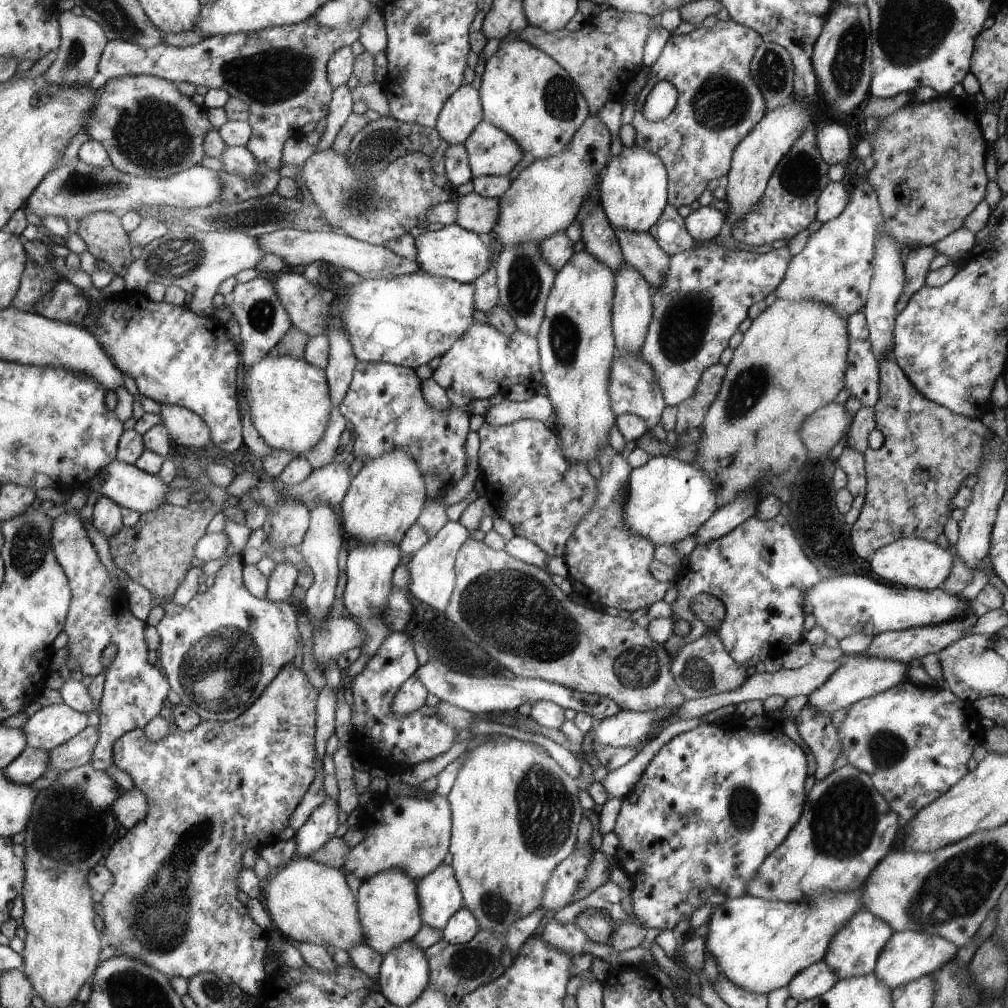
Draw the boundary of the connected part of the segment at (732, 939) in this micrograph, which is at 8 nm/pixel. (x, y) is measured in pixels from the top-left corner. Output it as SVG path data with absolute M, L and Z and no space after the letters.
M865 882L852 893L835 893L834 895L828 897L827 895L820 895L815 899L810 899L808 901L800 901L793 903L785 903L782 901L767 901L761 899L760 897L753 897L751 894L744 895L743 897L736 897L726 902L723 902L722 905L714 908L711 917L708 920L708 932L705 937L705 945L707 953L716 959L717 965L719 966L719 972L722 973L728 980L731 980L733 983L736 983L740 988L744 990L758 993L761 995L768 996L770 993L776 989L782 989L783 986L788 986L790 982L798 976L800 972L807 968L807 966L814 965L815 962L822 960L823 956L827 953L828 948L830 948L830 942L832 937L839 932L847 920L855 916L856 913L862 910L863 906L863 886Z

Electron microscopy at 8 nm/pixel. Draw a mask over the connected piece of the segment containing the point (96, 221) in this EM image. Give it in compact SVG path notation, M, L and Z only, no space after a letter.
M98 211L79 223L79 234L87 242L88 250L97 259L109 263L120 277L126 278L128 267L134 260L131 254L130 232L122 224L121 214L112 211Z

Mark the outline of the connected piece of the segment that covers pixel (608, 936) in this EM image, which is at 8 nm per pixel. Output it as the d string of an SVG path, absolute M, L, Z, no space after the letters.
M592 907L578 913L573 920L594 942L611 945L612 935L620 922L614 922L605 910Z

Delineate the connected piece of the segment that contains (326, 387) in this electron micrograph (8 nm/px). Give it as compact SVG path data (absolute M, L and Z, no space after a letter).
M268 355L252 366L246 373L244 380L246 380L244 398L248 401L252 422L271 449L282 449L298 456L306 456L324 438L325 431L328 430L331 422L333 410L330 383L325 369L316 368L304 358L297 359L288 355L271 357Z

